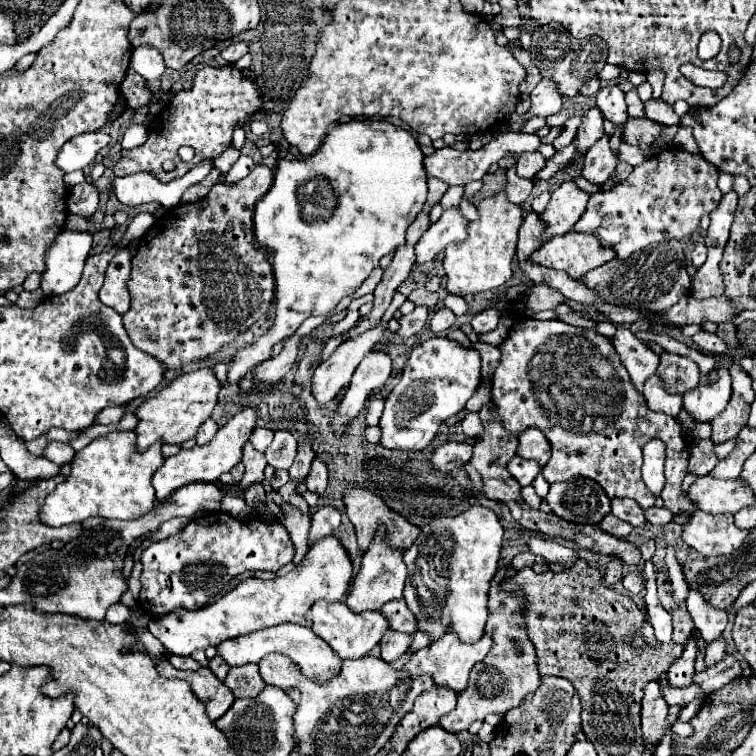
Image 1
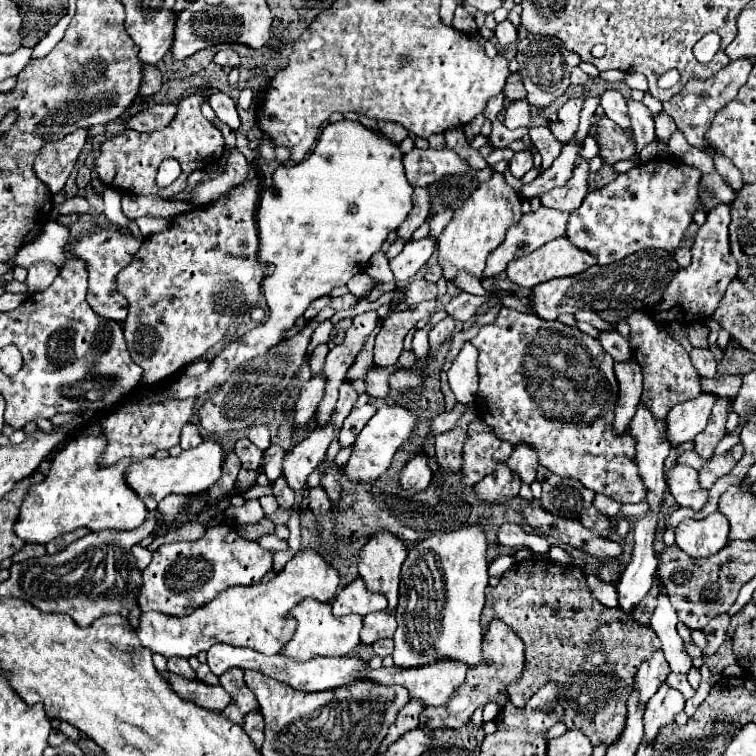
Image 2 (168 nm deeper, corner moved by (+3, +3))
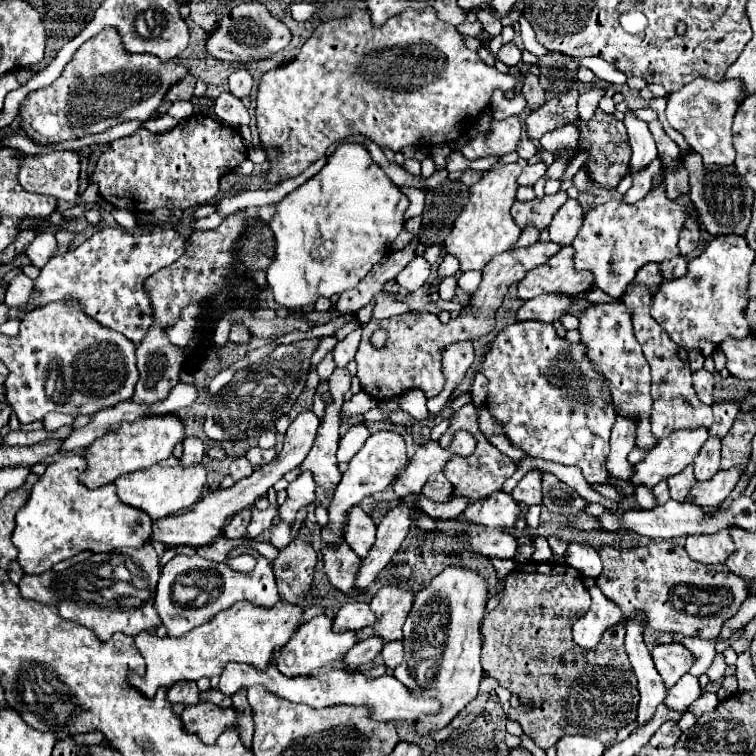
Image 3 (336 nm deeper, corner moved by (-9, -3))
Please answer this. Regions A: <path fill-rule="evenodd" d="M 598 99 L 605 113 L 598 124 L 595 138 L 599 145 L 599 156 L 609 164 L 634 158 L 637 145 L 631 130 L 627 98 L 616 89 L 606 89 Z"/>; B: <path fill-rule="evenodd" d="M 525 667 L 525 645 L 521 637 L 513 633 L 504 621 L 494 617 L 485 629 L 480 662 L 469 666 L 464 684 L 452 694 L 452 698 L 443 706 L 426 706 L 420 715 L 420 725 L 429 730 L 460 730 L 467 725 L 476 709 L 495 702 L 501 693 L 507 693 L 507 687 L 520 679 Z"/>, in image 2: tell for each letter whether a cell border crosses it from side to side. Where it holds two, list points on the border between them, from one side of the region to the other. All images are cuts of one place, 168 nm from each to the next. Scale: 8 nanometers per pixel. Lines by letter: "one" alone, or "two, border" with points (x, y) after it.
A: two, border (605, 116), (621, 127), (630, 129)
B: one

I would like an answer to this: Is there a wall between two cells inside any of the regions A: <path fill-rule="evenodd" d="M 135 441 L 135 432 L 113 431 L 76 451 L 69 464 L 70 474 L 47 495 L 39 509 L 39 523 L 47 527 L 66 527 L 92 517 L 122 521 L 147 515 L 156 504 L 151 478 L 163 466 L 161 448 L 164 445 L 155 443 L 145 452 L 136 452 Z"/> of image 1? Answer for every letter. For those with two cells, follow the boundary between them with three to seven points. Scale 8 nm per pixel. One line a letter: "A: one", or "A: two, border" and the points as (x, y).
A: one

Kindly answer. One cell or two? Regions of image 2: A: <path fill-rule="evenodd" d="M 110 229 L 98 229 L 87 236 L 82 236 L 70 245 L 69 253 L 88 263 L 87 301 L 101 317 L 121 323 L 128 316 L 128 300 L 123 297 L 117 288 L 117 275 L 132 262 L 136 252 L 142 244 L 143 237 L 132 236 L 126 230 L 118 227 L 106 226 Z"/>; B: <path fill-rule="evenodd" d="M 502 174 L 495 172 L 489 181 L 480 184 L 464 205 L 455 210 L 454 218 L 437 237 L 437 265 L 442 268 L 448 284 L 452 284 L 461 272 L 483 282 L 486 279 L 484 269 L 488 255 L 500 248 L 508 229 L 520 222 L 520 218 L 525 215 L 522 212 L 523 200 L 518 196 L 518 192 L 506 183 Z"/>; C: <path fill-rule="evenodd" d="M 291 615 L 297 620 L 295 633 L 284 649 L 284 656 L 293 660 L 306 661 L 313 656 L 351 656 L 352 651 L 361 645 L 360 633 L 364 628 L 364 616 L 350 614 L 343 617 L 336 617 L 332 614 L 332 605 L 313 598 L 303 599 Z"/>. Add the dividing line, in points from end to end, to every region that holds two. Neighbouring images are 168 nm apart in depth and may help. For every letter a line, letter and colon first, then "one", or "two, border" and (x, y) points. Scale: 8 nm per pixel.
A: one
B: one
C: one

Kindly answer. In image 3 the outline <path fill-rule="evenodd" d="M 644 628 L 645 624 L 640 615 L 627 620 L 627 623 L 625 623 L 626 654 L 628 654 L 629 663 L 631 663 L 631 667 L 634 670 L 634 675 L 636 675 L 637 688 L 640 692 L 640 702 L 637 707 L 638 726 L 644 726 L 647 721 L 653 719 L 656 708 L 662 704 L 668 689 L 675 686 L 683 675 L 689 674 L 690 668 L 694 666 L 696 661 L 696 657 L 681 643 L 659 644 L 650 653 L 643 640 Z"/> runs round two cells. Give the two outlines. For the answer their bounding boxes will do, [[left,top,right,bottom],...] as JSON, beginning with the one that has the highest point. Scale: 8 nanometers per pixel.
[[625,615,668,726],[651,642,696,689]]

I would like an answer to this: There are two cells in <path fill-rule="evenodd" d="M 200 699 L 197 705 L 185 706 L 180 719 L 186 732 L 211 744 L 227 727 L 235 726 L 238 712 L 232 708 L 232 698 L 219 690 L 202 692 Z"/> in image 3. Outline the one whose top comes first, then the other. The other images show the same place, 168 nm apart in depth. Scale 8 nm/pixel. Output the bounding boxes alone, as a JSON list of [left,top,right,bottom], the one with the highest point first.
[[200,689,232,709],[180,702,238,744]]

